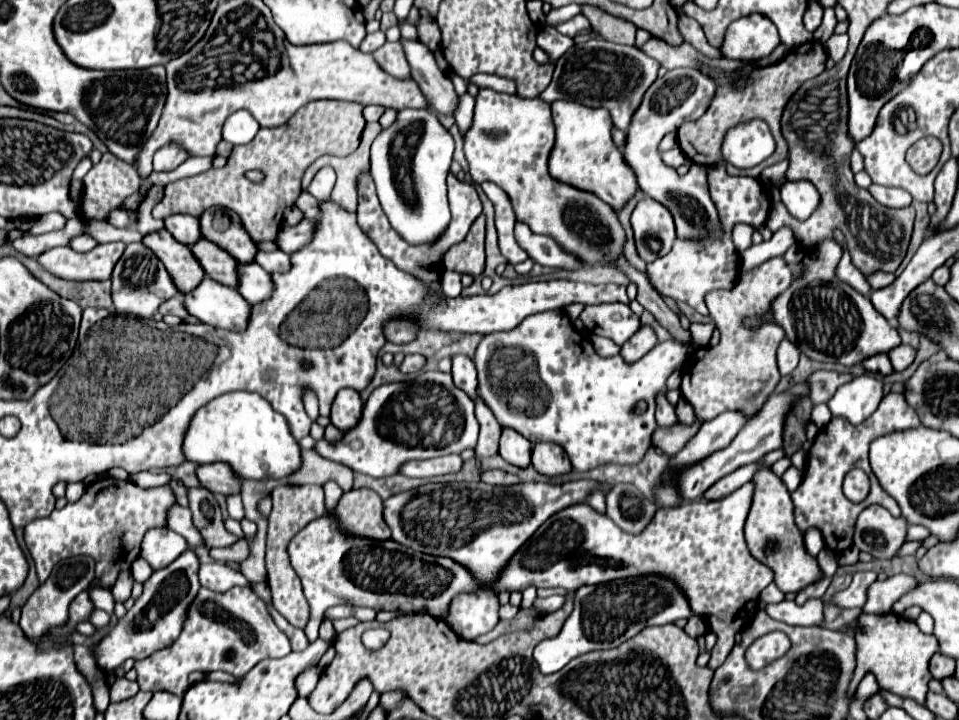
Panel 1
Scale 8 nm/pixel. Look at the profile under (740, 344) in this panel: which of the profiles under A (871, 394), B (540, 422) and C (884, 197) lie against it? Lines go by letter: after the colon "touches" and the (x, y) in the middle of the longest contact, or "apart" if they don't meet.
A: apart
B: touches (687, 358)
C: apart

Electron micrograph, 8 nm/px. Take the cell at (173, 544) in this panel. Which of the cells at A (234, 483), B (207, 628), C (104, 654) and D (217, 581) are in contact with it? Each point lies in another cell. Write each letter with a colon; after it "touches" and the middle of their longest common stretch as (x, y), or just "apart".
A: apart
B: apart
C: touches (172, 562)
D: apart

